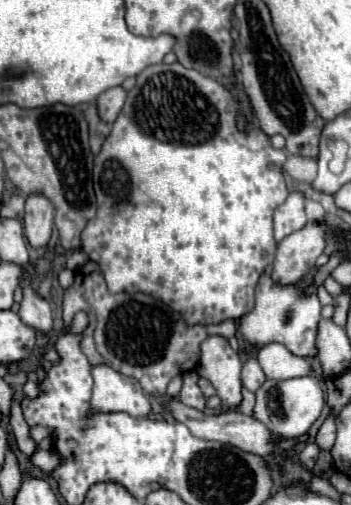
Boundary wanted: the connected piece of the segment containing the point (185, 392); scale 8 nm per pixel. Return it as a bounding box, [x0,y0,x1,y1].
[178,371,206,411]

